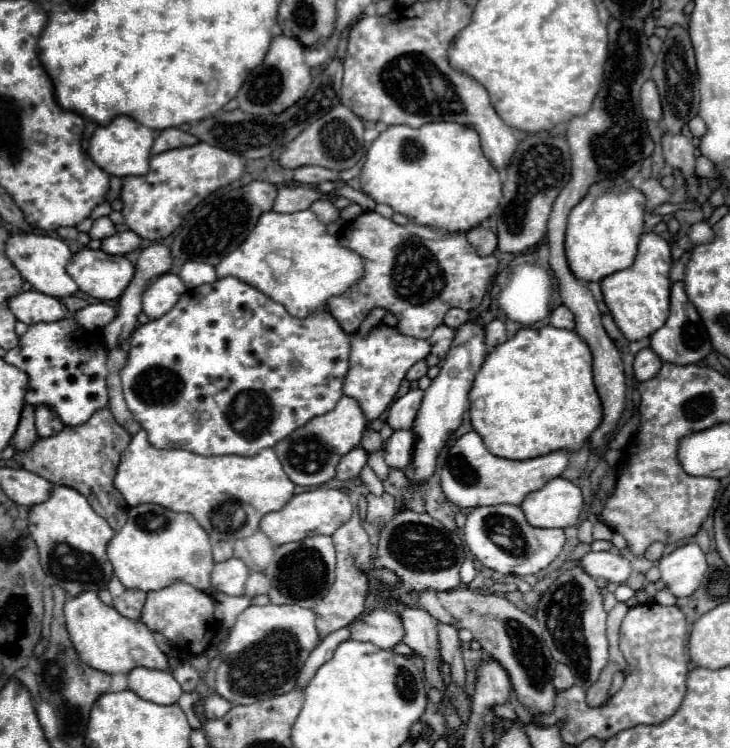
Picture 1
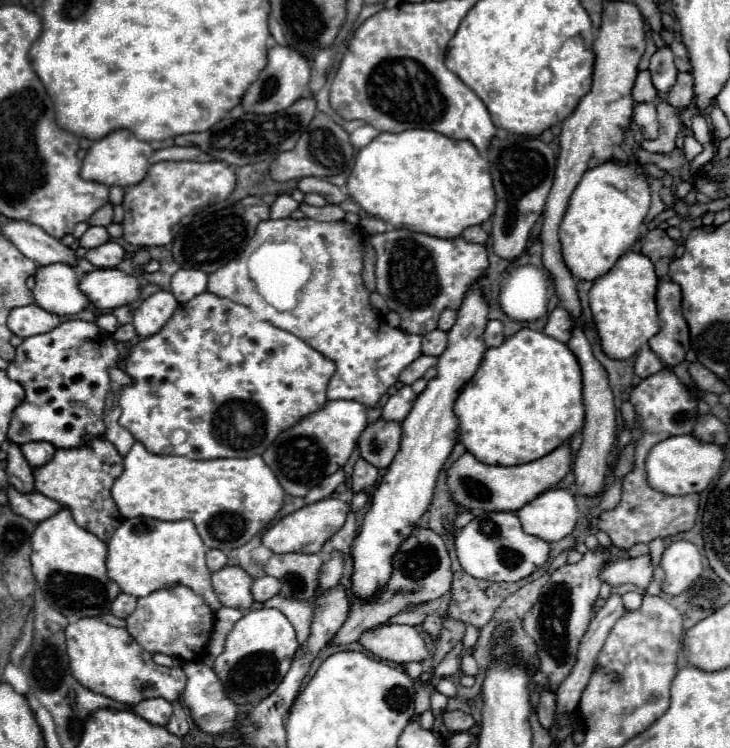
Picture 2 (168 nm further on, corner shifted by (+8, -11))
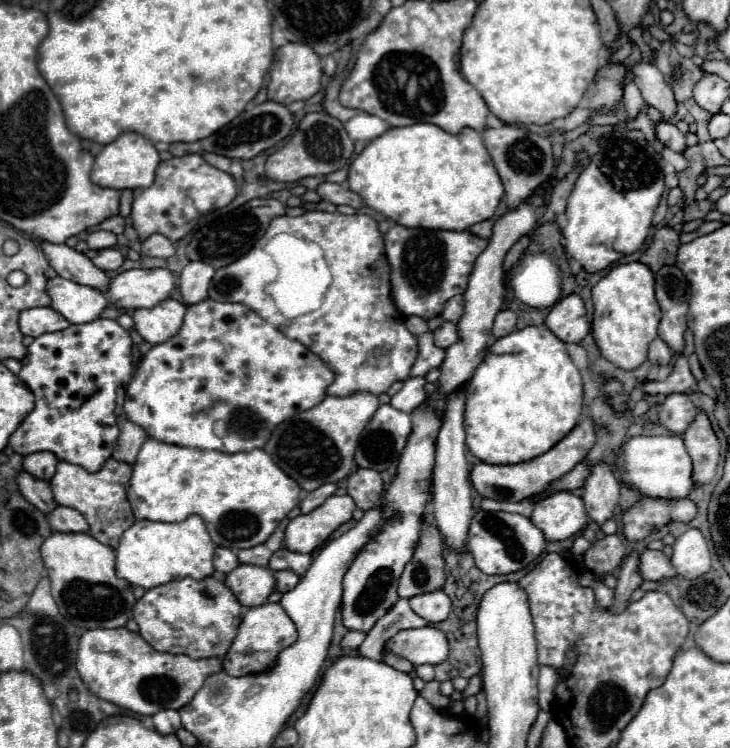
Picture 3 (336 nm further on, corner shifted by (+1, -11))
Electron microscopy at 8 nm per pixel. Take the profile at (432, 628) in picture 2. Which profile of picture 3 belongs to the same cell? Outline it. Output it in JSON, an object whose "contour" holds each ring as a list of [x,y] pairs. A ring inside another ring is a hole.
{"contour":[[[436,590],[436,592],[418,594],[418,596],[410,598],[410,606],[426,622],[438,624],[448,618],[448,614],[452,610],[452,600],[442,590]]]}

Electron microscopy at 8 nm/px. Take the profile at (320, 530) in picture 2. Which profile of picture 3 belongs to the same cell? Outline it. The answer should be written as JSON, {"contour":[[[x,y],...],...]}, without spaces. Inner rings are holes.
{"contour":[[[334,494],[322,506],[312,510],[310,514],[300,514],[288,522],[284,534],[284,546],[292,552],[310,554],[318,546],[322,546],[330,534],[352,520],[356,504],[348,494]]]}

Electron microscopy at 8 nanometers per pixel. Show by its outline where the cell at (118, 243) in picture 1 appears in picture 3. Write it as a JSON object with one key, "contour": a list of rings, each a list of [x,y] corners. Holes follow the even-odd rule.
{"contour":[[[104,248],[104,250],[96,252],[96,256],[92,258],[92,262],[100,270],[118,270],[122,266],[122,262],[124,262],[124,256],[116,248]]]}

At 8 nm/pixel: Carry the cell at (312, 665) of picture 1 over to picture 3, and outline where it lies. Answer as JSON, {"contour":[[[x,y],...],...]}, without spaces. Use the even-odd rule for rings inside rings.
{"contour":[[[424,524],[420,532],[418,546],[414,550],[412,560],[406,564],[400,582],[398,582],[398,596],[412,598],[418,594],[442,590],[446,584],[446,570],[444,570],[444,538],[438,526]]]}

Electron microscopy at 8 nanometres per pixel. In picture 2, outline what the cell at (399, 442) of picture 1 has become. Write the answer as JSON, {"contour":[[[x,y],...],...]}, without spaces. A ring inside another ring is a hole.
{"contour":[[[375,420],[359,436],[359,454],[375,468],[389,468],[401,440],[401,424],[391,420]]]}

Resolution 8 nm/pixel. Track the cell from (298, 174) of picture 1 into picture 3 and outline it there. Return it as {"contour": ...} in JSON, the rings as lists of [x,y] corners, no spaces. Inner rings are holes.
{"contour":[[[322,182],[322,184],[316,188],[316,192],[318,192],[326,202],[332,202],[332,204],[336,204],[336,206],[338,206],[338,204],[348,204],[348,206],[352,206],[352,208],[364,206],[362,198],[360,198],[356,192],[348,190],[346,186],[340,186],[340,184]]]}

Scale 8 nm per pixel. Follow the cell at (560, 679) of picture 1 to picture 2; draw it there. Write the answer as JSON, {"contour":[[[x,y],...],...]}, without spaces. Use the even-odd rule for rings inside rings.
{"contour":[[[549,688],[541,694],[541,700],[539,700],[539,708],[537,708],[537,716],[539,716],[539,722],[545,730],[551,730],[553,726],[553,718],[555,718],[555,692],[551,692]]]}

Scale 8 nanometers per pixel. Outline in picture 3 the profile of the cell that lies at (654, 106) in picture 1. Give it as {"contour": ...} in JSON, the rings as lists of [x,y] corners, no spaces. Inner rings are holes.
{"contour":[[[660,120],[660,122],[656,124],[654,132],[656,132],[656,138],[658,138],[664,146],[668,146],[670,150],[674,150],[674,152],[684,152],[684,150],[686,150],[684,134],[682,134],[674,124]]]}

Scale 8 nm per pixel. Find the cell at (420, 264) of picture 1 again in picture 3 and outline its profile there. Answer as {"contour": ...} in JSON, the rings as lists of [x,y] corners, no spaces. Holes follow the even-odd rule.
{"contour":[[[398,224],[386,232],[384,242],[386,258],[390,262],[392,300],[396,308],[404,316],[420,316],[424,320],[440,316],[444,310],[444,302],[466,290],[476,256],[480,256],[480,252],[484,252],[484,248],[488,246],[488,240],[478,238],[468,230],[412,230]]]}

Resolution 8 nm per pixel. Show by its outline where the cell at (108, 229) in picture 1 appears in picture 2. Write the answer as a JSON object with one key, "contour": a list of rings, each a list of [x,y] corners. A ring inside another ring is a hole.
{"contour":[[[91,226],[91,228],[81,236],[81,240],[79,240],[79,244],[81,244],[85,250],[97,248],[97,246],[101,246],[101,244],[105,244],[105,242],[109,242],[109,234],[107,234],[107,230],[105,230],[103,226]]]}

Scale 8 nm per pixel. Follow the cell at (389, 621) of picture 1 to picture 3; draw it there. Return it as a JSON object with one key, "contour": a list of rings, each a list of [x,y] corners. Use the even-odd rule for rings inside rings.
{"contour":[[[424,626],[418,630],[400,630],[384,644],[384,648],[400,658],[410,660],[414,666],[440,664],[448,658],[448,640],[434,626]]]}

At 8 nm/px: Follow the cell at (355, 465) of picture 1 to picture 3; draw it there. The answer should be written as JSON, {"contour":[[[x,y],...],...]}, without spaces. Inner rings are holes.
{"contour":[[[322,484],[318,490],[308,492],[306,498],[304,498],[304,502],[300,504],[302,514],[308,514],[308,512],[312,512],[314,508],[318,508],[320,504],[324,504],[324,500],[326,500],[328,496],[332,496],[332,494],[336,492],[336,488],[338,488],[336,484]]]}

